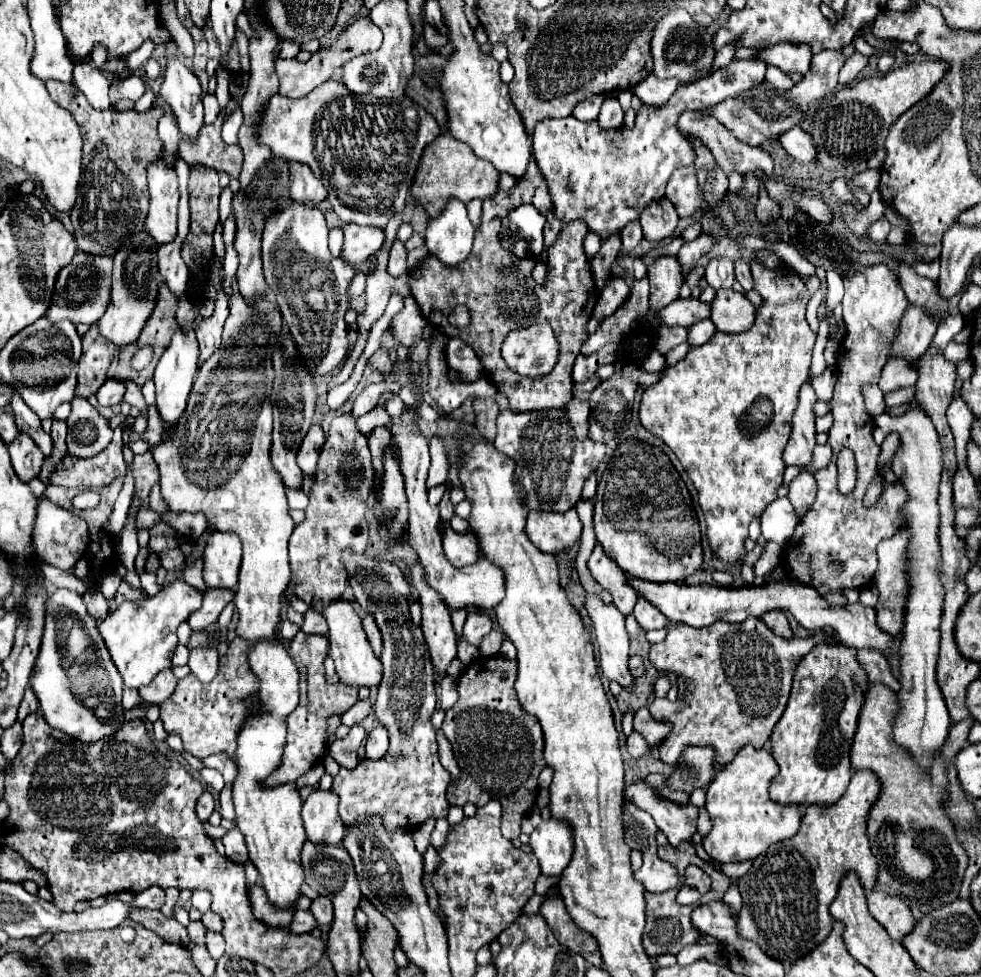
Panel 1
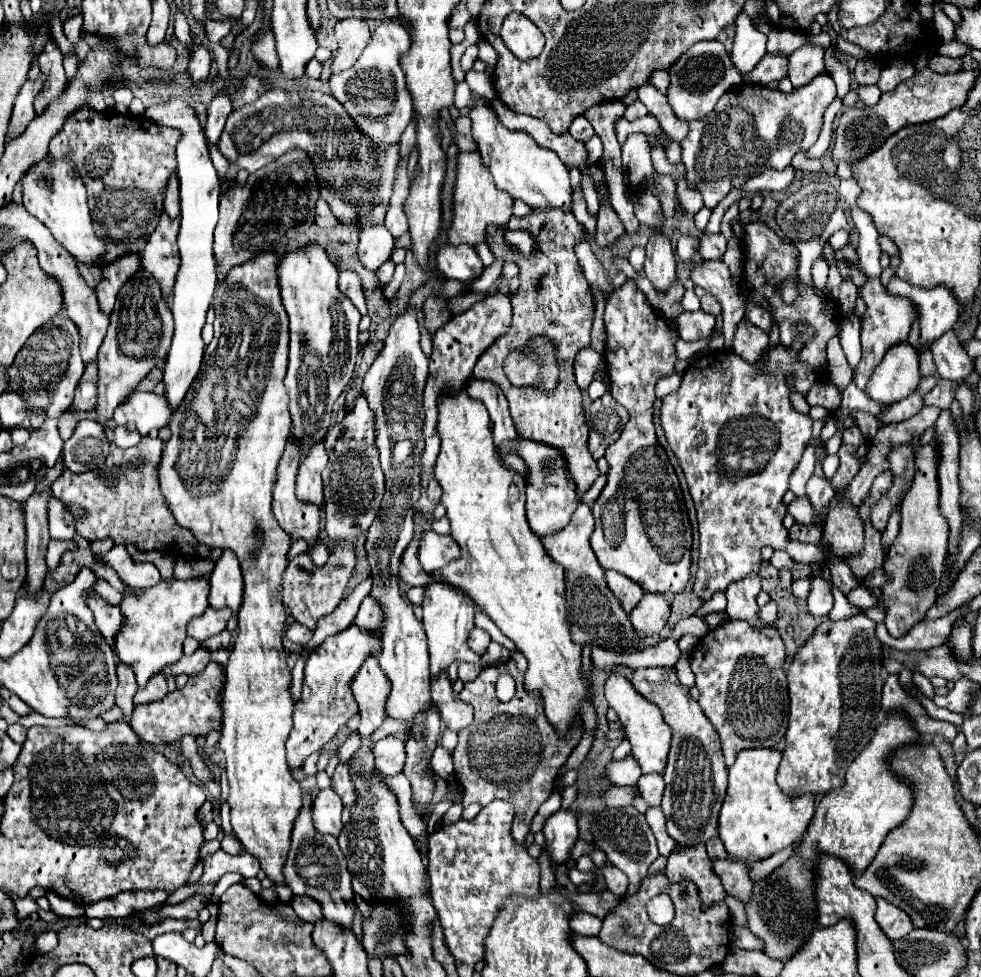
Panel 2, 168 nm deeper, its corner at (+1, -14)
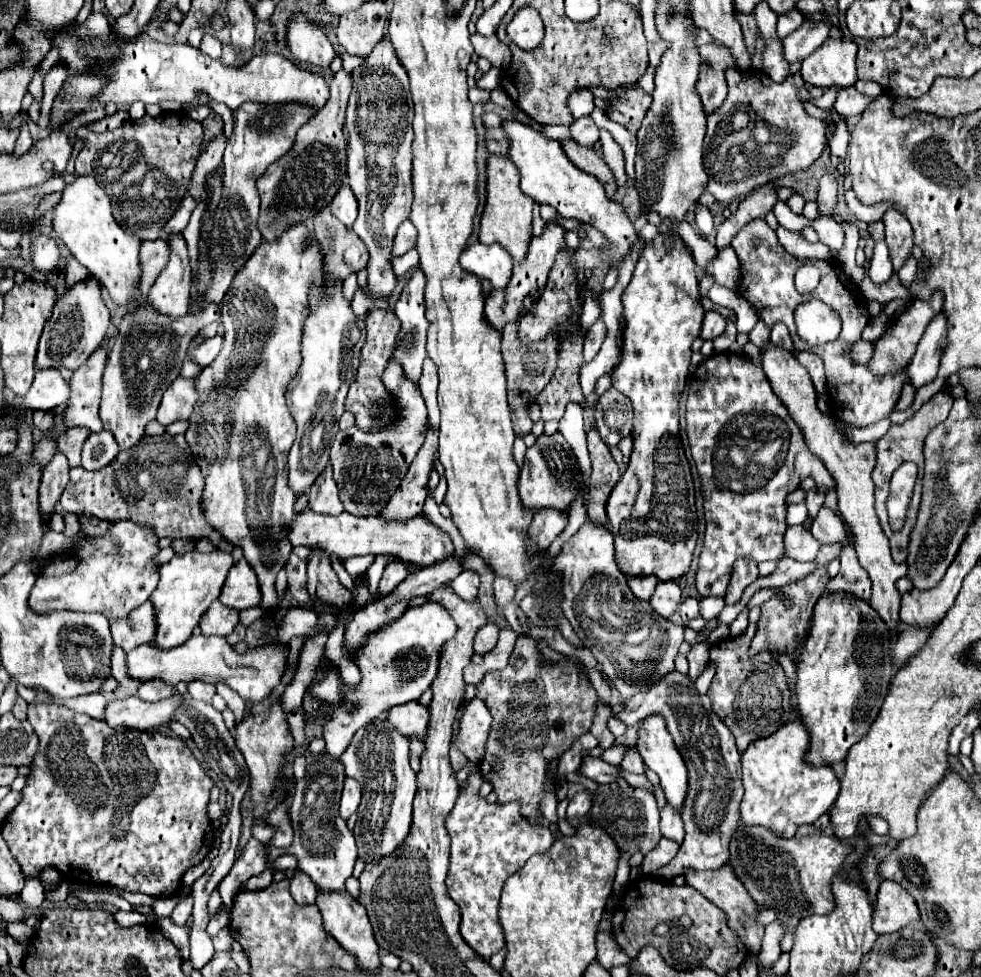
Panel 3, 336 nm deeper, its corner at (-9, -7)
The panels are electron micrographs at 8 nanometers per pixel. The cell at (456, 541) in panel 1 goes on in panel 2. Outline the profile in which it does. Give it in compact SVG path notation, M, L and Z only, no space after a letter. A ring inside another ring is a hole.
M427 530L423 534L421 548L419 548L419 562L423 570L427 572L441 570L445 564L459 560L459 558L461 558L459 544L451 536L443 536L433 530Z

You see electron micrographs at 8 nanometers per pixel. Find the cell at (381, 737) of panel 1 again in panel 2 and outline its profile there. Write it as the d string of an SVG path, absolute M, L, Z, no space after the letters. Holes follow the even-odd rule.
M393 736L379 740L373 748L375 768L385 776L395 776L405 766L405 742Z

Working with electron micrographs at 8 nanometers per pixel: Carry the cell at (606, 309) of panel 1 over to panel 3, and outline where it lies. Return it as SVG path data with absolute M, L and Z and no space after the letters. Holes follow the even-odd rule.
M659 233L653 241L643 245L631 283L623 293L625 329L621 361L609 375L613 387L625 397L629 397L635 409L633 453L629 459L629 467L607 501L607 517L609 529L615 537L617 565L627 577L653 575L659 581L679 579L685 575L693 559L693 549L697 541L697 515L691 469L679 437L679 397L685 389L685 381L689 375L691 343L699 337L703 315L705 309L701 305L699 295L699 275L695 271L691 251L687 249L681 237Z

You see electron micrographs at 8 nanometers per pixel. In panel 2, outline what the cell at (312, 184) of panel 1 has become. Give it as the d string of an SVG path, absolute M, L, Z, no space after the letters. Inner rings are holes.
M317 200L317 204L315 204L315 224L321 228L339 226L339 220L335 220L335 216L331 214L329 204L325 200Z

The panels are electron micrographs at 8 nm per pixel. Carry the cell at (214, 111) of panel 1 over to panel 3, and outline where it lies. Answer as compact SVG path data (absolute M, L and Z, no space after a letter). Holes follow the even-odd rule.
M337 71L333 81L331 81L331 97L327 101L327 105L311 119L307 121L295 137L293 147L279 159L275 161L267 173L257 181L257 189L261 195L261 217L259 217L259 229L263 233L263 239L275 239L279 237L279 233L283 233L283 229L287 229L287 225L295 225L299 221L311 221L311 217L319 211L325 209L335 193L339 191L339 187L343 183L347 183L347 155L345 155L345 147L347 147L347 139L345 139L345 109L347 109L347 101L351 95L351 85L353 85L353 75L347 71Z

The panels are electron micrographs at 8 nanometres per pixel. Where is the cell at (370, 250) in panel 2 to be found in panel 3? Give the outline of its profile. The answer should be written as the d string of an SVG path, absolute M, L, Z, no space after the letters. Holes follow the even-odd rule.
M407 219L403 225L399 225L397 235L395 235L395 245L393 245L393 255L403 255L409 249L415 247L415 225Z

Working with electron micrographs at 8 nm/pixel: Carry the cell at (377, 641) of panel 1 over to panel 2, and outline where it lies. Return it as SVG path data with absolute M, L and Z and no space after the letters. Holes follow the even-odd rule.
M369 596L361 602L359 612L353 620L353 626L357 626L363 632L369 634L381 634L381 608L377 608L377 604L373 604L373 600L369 600Z

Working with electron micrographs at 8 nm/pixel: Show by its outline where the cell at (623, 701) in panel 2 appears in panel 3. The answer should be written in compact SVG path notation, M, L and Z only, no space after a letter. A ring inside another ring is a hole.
M651 715L651 717L647 717L647 719L643 721L643 727L641 727L641 731L639 731L637 751L641 753L645 765L659 775L661 787L663 787L665 797L667 797L667 803L669 803L675 811L681 811L681 807L683 807L683 803L685 803L685 797L687 797L687 781L689 781L687 765L685 765L685 761L683 761L679 749L675 747L673 737L669 735L667 725L665 725L665 719L663 719L661 715Z

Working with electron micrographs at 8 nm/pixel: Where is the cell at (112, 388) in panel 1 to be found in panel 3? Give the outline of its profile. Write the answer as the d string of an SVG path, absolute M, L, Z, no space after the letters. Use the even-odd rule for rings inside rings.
M177 377L177 381L173 381L163 393L157 421L163 427L167 427L179 419L189 419L197 401L199 401L199 393L195 391L195 381Z

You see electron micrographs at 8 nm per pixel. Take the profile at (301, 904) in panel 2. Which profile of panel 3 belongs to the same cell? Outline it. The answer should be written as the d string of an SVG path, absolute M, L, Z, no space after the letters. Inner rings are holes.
M295 869L291 881L291 897L299 903L299 905L313 905L315 897L317 897L317 887L313 885L311 877L307 877L307 873Z

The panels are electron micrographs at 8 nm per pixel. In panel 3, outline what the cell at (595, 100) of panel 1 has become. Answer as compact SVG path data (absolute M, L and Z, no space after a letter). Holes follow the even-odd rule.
M591 117L575 119L571 129L571 139L581 147L593 147L599 141L599 129Z

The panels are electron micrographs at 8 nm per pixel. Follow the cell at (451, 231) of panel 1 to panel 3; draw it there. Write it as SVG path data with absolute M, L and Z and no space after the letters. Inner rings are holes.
M499 243L469 245L461 255L461 265L479 279L487 279L493 289L505 289L513 275L513 259Z

